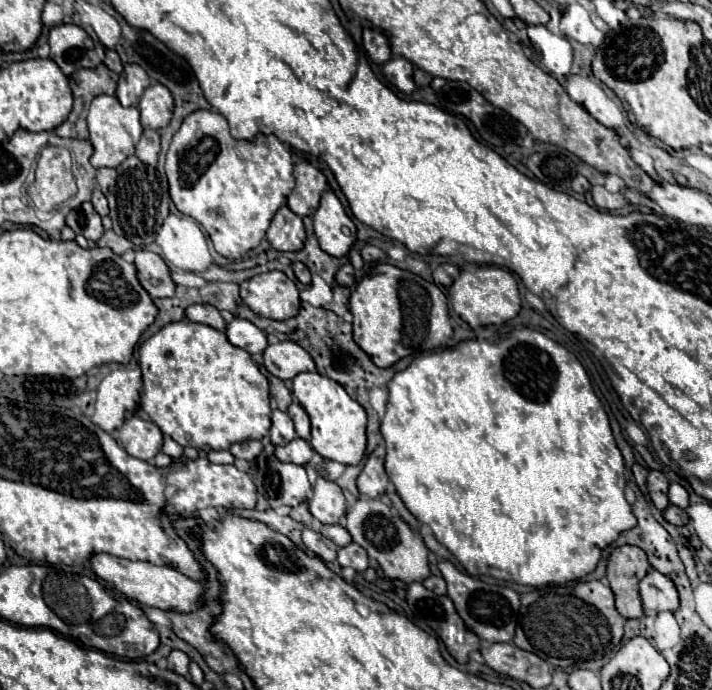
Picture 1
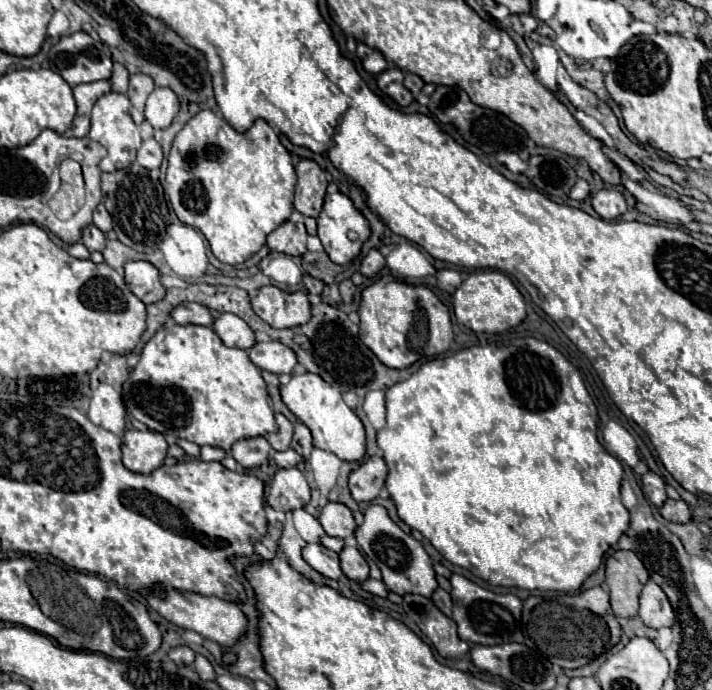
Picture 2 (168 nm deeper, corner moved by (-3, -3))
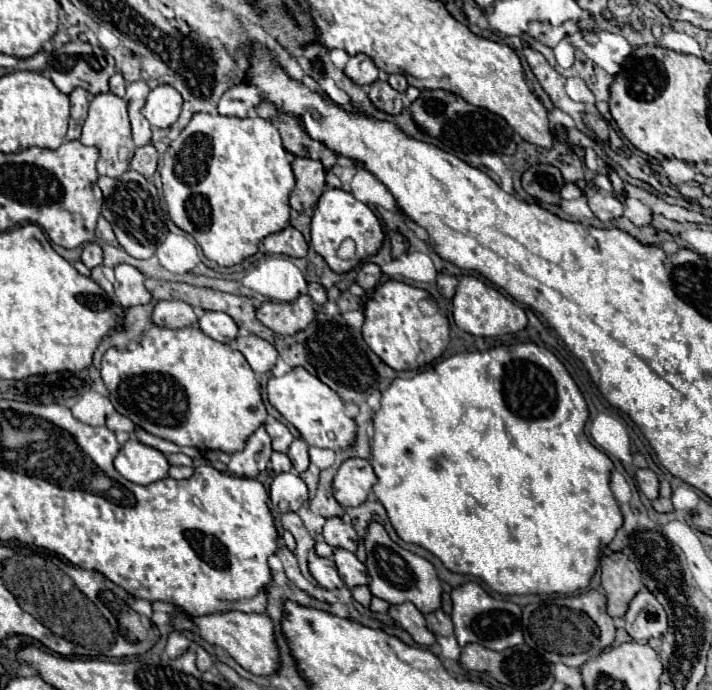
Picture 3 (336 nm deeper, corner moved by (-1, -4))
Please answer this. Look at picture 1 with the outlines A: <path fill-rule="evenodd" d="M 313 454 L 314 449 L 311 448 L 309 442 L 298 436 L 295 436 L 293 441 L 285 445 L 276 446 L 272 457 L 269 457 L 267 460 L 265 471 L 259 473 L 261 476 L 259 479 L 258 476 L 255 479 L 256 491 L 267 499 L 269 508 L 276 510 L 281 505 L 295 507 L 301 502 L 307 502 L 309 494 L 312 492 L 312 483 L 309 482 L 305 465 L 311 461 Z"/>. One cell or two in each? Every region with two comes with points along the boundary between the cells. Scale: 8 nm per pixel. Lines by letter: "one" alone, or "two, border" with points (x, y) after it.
A: two, border (273, 455), (280, 460), (295, 462), (304, 466)

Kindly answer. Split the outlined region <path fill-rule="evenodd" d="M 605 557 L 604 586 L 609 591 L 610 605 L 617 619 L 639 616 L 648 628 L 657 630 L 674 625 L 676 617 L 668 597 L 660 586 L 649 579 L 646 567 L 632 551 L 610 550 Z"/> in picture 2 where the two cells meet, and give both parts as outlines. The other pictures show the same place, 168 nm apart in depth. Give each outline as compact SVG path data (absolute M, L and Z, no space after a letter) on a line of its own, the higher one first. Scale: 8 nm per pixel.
M610 550L605 557L604 586L609 591L610 605L617 619L632 618L638 615L639 598L642 588L649 579L646 567L632 551Z
M648 579L642 588L637 616L648 628L657 631L675 623L672 605L654 580Z

